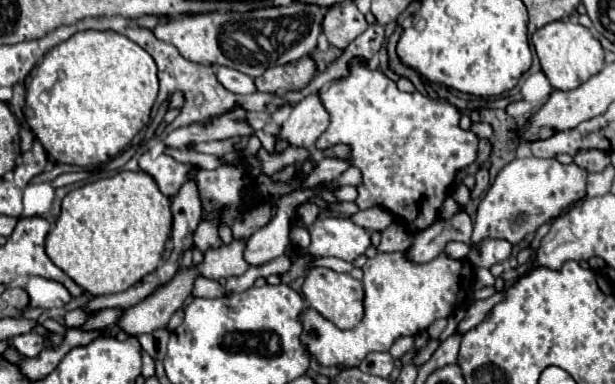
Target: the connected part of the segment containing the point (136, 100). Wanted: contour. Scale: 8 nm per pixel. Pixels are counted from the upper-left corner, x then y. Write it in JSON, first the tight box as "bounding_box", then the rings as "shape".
{"bounding_box":[23,31,157,167],"shape":[[[89,31],[75,33],[69,41],[53,47],[33,69],[23,113],[33,135],[57,163],[87,167],[106,163],[120,154],[141,127],[147,125],[156,98],[157,66],[149,53],[125,35],[113,31]]]}

